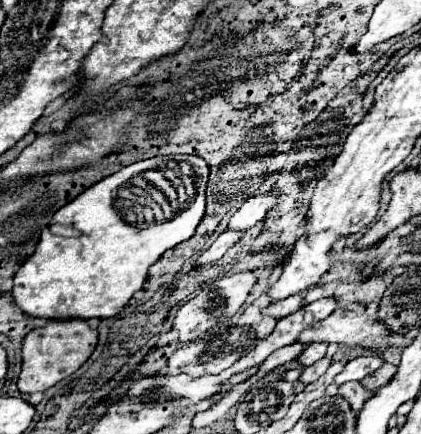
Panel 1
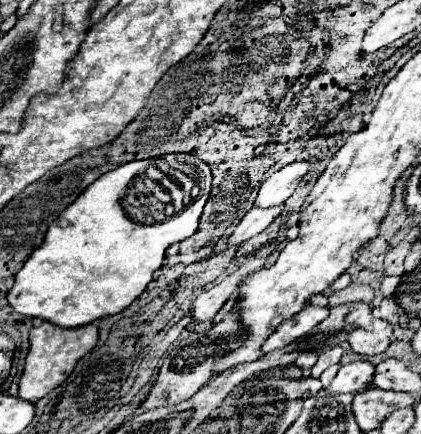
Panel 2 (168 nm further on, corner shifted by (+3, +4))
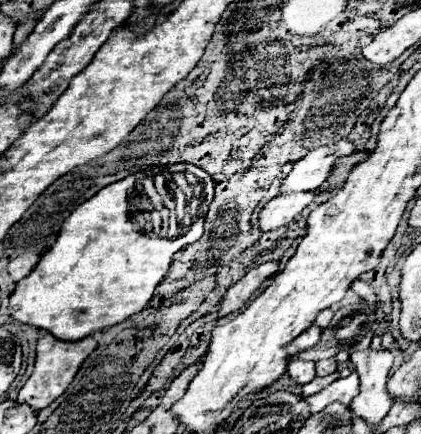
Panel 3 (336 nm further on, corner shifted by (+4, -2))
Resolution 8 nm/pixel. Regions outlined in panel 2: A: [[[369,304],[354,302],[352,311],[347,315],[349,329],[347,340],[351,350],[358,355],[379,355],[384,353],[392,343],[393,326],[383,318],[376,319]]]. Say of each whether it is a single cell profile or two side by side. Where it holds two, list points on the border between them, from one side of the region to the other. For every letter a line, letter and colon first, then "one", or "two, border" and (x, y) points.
A: one

